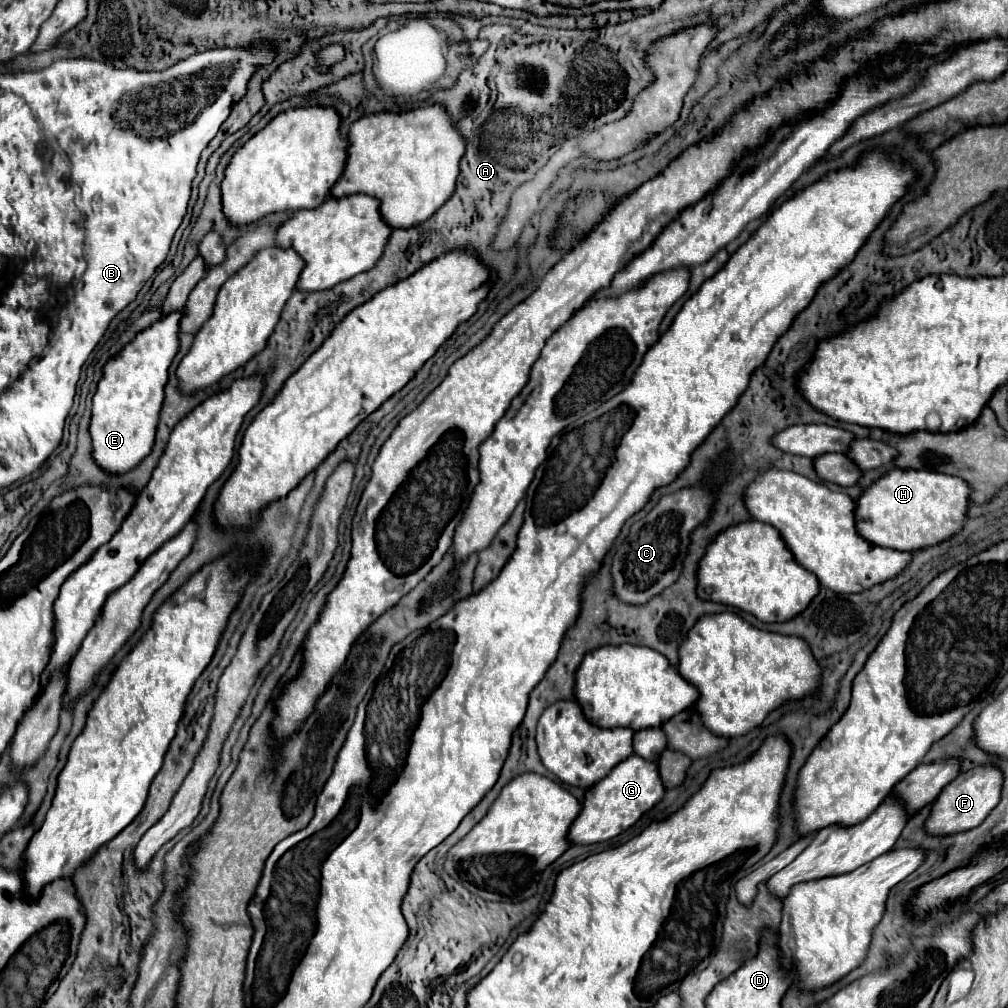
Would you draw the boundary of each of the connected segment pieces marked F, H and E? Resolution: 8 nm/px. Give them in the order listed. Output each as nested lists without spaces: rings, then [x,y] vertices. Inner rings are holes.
[[[978,766],[978,768],[972,768],[970,772],[960,774],[942,790],[938,800],[932,804],[930,814],[924,822],[926,834],[946,836],[946,834],[958,834],[980,826],[984,818],[990,814],[990,810],[998,804],[1000,788],[1002,788],[1002,774],[996,768]]]
[[[892,470],[876,480],[856,502],[858,532],[872,544],[892,550],[932,548],[958,532],[966,522],[970,486],[962,478],[928,470]]]
[[[182,312],[162,316],[104,366],[104,376],[94,394],[90,434],[94,442],[94,460],[106,472],[124,474],[140,464],[152,450],[158,412],[164,402],[164,386],[168,382],[168,368],[180,348],[178,318],[182,318]]]

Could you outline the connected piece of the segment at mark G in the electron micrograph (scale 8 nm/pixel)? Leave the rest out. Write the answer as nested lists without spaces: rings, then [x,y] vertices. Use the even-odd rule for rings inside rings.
[[[632,754],[626,762],[618,764],[602,782],[598,782],[586,792],[582,812],[574,820],[568,840],[572,844],[594,844],[610,840],[634,826],[640,820],[640,816],[652,810],[662,798],[664,784],[660,780],[658,764]]]

